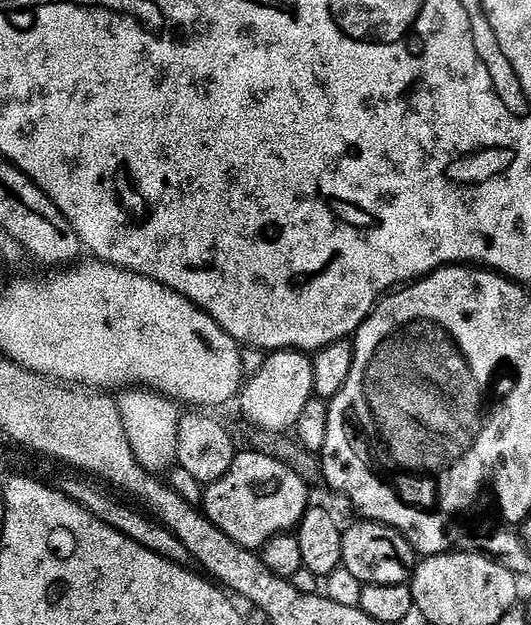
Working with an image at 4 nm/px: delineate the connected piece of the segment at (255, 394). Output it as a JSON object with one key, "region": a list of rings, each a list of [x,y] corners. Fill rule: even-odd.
{"region":[[[274,350],[257,370],[253,379],[244,383],[239,395],[239,403],[245,414],[261,430],[269,434],[292,431],[303,408],[315,397],[313,392],[313,358],[299,350]]]}

